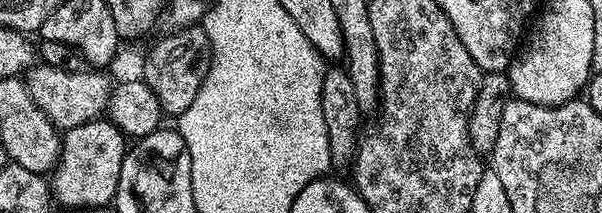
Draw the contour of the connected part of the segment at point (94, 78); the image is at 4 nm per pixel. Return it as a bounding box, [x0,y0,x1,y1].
[26,65,113,132]

